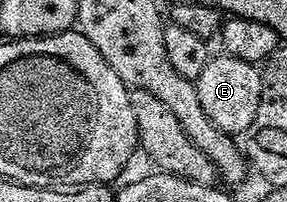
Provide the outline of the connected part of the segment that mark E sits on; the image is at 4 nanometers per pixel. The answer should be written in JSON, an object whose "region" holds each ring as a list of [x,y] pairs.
{"region":[[[229,55],[221,56],[213,56],[206,71],[202,71],[202,75],[194,83],[198,91],[198,99],[202,103],[202,111],[206,111],[208,118],[223,133],[243,135],[250,127],[250,123],[254,123],[254,119],[262,113],[260,104],[264,86],[262,73],[255,64]]]}

